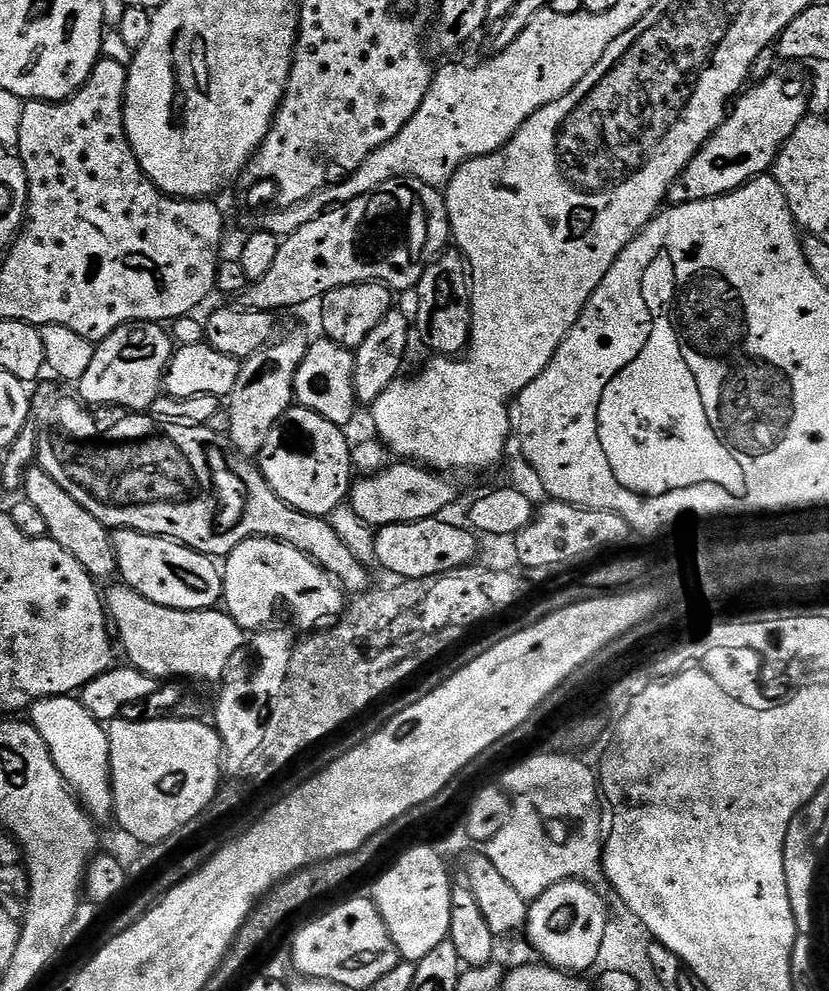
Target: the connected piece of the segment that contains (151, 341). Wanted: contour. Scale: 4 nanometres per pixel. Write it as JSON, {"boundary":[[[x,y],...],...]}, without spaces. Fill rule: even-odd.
{"boundary":[[[138,320],[115,328],[105,340],[96,344],[96,353],[86,374],[78,381],[79,399],[85,405],[113,404],[120,410],[140,414],[151,409],[152,403],[162,395],[164,374],[172,361],[174,343],[165,325],[160,322]]]}

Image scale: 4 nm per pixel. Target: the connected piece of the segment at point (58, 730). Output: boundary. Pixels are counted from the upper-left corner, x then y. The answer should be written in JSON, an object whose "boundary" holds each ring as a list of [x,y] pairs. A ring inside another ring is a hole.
{"boundary":[[[72,694],[67,696],[51,696],[50,698],[42,698],[38,702],[34,702],[32,707],[27,709],[27,719],[38,730],[38,734],[42,734],[42,738],[46,742],[46,746],[50,750],[50,754],[54,758],[54,766],[58,766],[58,770],[62,774],[62,778],[68,784],[69,788],[76,793],[76,799],[83,804],[84,809],[88,812],[88,815],[97,822],[103,822],[104,819],[113,815],[116,803],[112,797],[112,767],[110,766],[110,738],[108,737],[107,727],[101,721],[94,718],[94,714],[90,714],[90,710],[86,710],[86,706],[82,706],[82,702]]]}

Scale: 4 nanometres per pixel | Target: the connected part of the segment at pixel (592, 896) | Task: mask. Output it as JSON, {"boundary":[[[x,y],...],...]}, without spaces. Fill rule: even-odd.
{"boundary":[[[580,878],[575,883],[565,882],[550,886],[550,890],[546,890],[546,894],[542,894],[537,900],[529,903],[526,937],[528,936],[533,950],[540,955],[537,957],[543,963],[569,974],[588,974],[584,972],[593,971],[596,968],[598,950],[602,950],[602,938],[606,938],[606,926],[609,919],[610,908],[608,912],[607,902]]]}

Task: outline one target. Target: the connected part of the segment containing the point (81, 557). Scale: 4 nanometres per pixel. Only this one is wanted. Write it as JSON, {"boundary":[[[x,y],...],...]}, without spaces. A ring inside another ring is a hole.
{"boundary":[[[29,467],[24,476],[22,496],[42,513],[50,539],[58,542],[58,546],[62,546],[66,554],[74,554],[74,558],[78,558],[78,562],[92,577],[103,582],[107,576],[117,575],[112,532],[105,528],[102,522],[98,522],[98,518],[94,518],[90,510],[78,506],[78,502],[74,502],[74,498],[70,498],[70,494],[66,494],[66,490],[62,490],[62,486],[58,486],[58,482],[54,482],[54,478],[50,478],[44,468]]]}

